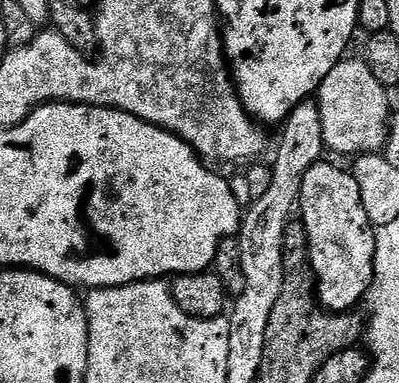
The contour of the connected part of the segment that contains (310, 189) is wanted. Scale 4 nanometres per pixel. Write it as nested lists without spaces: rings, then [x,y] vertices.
[[[323,161],[308,171],[302,182],[300,222],[306,229],[319,304],[335,313],[353,312],[354,306],[369,296],[373,284],[376,228],[365,212],[360,185],[349,170],[341,171]]]

